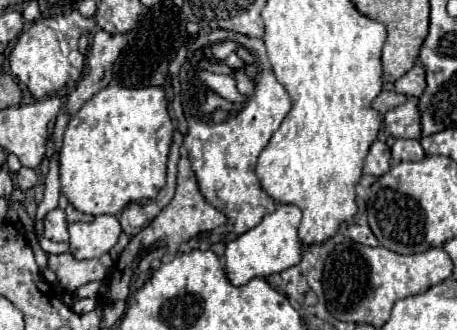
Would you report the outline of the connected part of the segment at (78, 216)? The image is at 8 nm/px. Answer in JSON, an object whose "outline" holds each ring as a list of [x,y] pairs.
{"outline":[[[71,204],[67,206],[65,213],[69,224],[72,224],[74,222],[90,222],[95,219],[95,217],[92,215],[77,211]]]}

